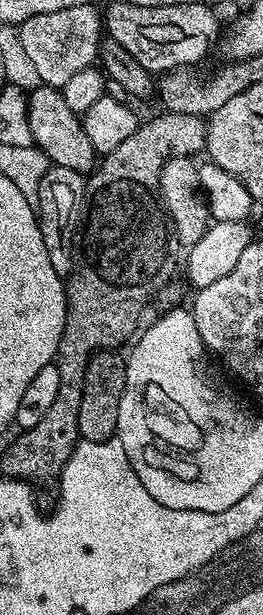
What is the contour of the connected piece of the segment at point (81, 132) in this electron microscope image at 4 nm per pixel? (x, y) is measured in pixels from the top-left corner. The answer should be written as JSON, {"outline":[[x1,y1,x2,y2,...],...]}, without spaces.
{"outline":[[44,84,36,85,36,87,35,91,27,94,27,119,32,143,42,149,48,163,76,170,78,174,84,176,90,175,97,166,96,143,81,121,80,115,75,114,68,107,58,89]]}

